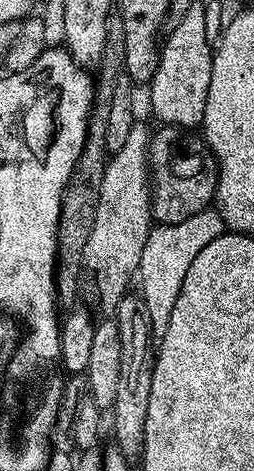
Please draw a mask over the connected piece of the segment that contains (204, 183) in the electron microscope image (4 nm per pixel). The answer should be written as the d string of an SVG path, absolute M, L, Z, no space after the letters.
M174 127L160 128L160 133L156 132L151 138L151 147L149 150L149 180L151 182L151 215L158 224L168 225L169 223L181 223L181 219L189 219L189 215L197 215L197 211L205 211L212 208L215 199L215 183L217 180L217 169L214 164L209 163L208 158L198 153L195 149L190 149L187 145L175 145L181 137L180 130Z

